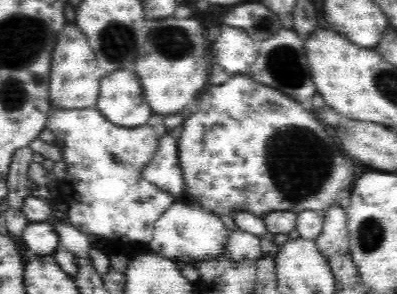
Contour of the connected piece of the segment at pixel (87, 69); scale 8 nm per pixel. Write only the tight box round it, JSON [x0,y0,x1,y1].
[48,24,107,109]

